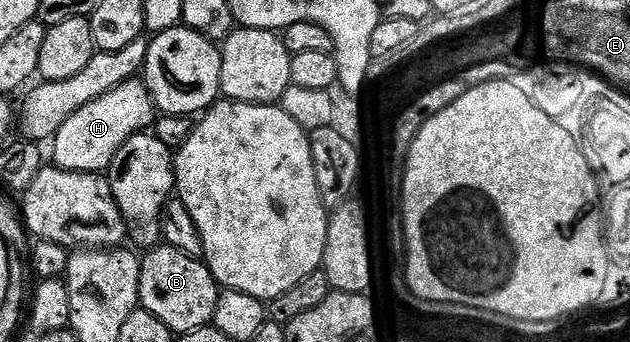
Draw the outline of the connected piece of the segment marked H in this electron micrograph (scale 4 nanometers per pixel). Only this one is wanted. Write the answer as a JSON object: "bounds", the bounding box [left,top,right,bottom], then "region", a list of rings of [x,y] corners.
{"bounds":[51,78,154,173],"region":[[[133,78],[122,82],[114,90],[102,94],[102,98],[94,98],[94,102],[86,102],[80,110],[70,114],[54,139],[51,141],[51,163],[68,172],[107,173],[117,150],[131,136],[143,133],[152,124],[154,105],[152,96],[139,79]]]}

